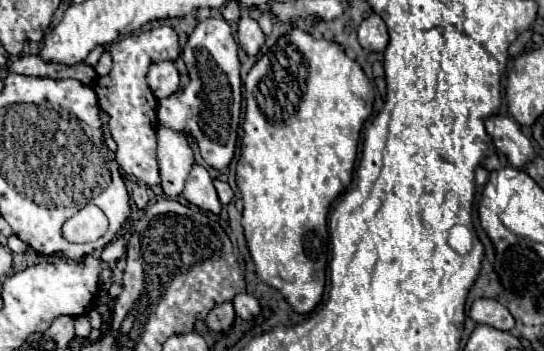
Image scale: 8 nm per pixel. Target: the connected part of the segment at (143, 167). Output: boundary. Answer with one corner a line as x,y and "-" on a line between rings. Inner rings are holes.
157,27
151,31
141,31
133,33
127,37
121,37
115,41
111,47
111,57
113,57
113,69
105,77
97,77
97,83
91,83
93,91
97,93
99,109
109,115
109,131
111,137
117,143
115,151
115,161
119,167
127,173
137,177
147,187
159,185
159,167
157,167
157,97
151,93
145,73
153,61
161,59
177,59
179,57
179,39
177,33
171,27
-
151,111
153,111
153,127
151,127

